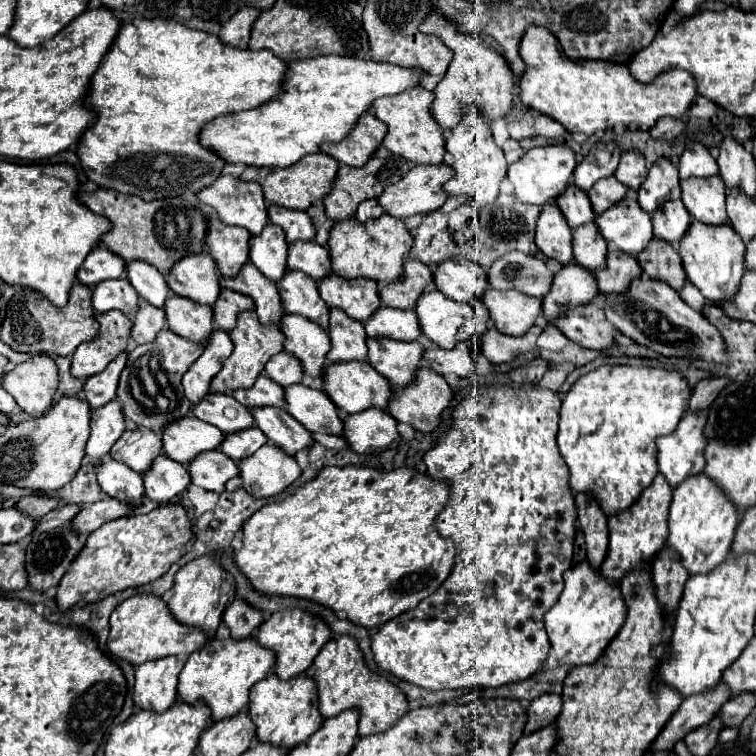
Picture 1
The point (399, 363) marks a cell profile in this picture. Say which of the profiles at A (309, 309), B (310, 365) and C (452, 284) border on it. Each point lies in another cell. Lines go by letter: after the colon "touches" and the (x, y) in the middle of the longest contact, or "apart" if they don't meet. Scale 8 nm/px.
A: apart
B: apart
C: apart

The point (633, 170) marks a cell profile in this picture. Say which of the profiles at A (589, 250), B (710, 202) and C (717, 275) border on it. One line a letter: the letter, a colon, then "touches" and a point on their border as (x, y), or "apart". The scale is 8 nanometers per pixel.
A: apart
B: apart
C: apart

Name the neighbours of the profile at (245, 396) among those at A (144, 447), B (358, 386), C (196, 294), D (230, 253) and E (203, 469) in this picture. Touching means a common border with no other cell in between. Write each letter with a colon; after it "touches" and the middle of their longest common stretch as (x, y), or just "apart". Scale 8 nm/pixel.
A: apart
B: apart
C: apart
D: apart
E: apart

